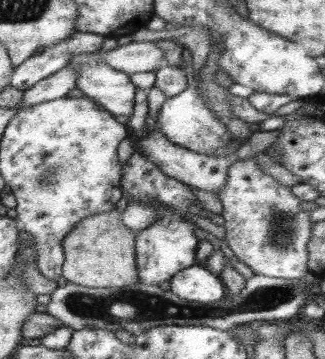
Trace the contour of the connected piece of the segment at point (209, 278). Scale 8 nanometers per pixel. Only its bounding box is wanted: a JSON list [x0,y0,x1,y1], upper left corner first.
[169,264,226,304]

